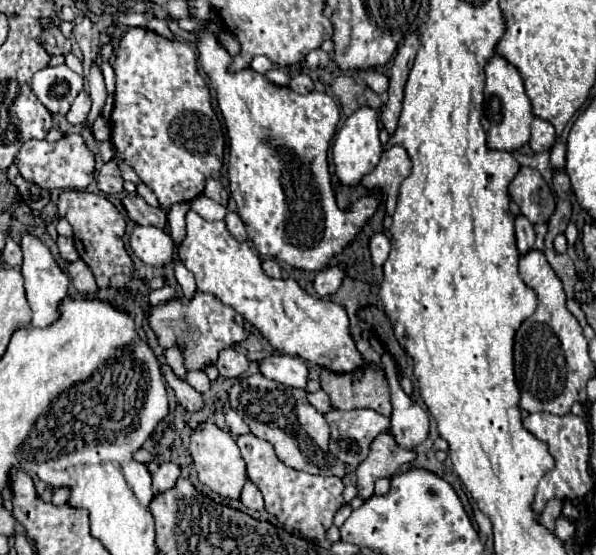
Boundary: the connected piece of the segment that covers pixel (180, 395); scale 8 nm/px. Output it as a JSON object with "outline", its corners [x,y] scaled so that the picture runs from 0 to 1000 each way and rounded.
{"outline":[[[270,640],[267,650],[270,650],[270,668],[273,668],[284,697],[294,705],[300,726],[304,726],[314,741],[331,741],[331,737],[337,737],[337,733],[341,733],[341,715],[337,715],[337,708],[331,708],[314,686],[300,683],[300,679],[290,672],[290,665],[287,665],[287,661],[280,658],[280,650],[277,650],[277,640]]]}

